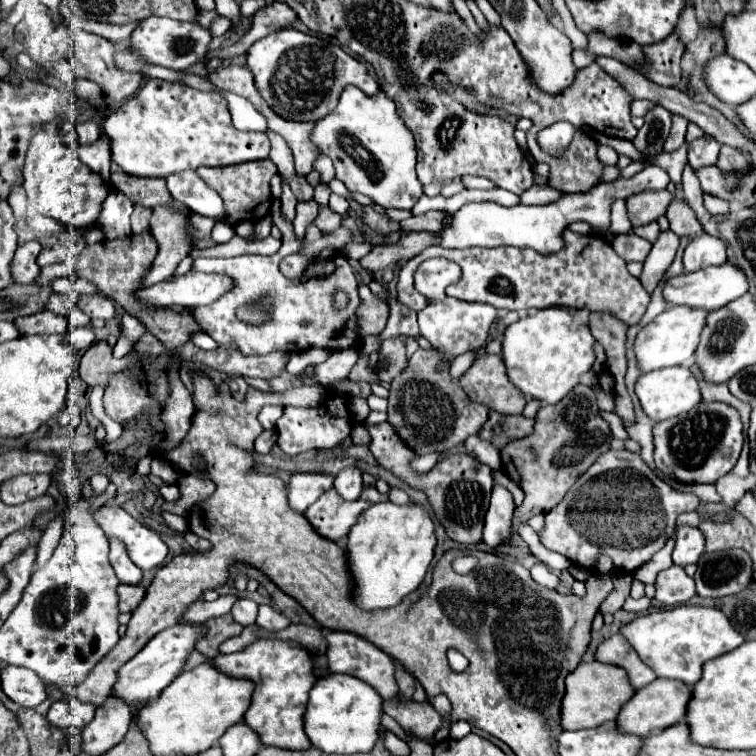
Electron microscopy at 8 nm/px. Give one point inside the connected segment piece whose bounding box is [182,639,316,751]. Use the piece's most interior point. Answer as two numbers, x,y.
281,672

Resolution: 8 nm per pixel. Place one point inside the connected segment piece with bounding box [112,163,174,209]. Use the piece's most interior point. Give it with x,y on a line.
150,192

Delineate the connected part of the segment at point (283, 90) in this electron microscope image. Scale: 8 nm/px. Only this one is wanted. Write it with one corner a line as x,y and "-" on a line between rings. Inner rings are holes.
292,27
258,39
246,51
246,65
254,75
262,99
274,113
288,121
320,121
338,105
338,97
346,85
356,85
366,95
378,91
378,83
364,63
350,57
338,45
300,33

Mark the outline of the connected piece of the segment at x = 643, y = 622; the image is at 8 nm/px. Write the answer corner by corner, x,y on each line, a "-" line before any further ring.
680,605
674,609
658,609
620,627
620,635
638,651
640,659
660,679
678,679
694,685
702,675
702,665
718,655
724,655
744,643
742,635
730,625
726,615
714,607

